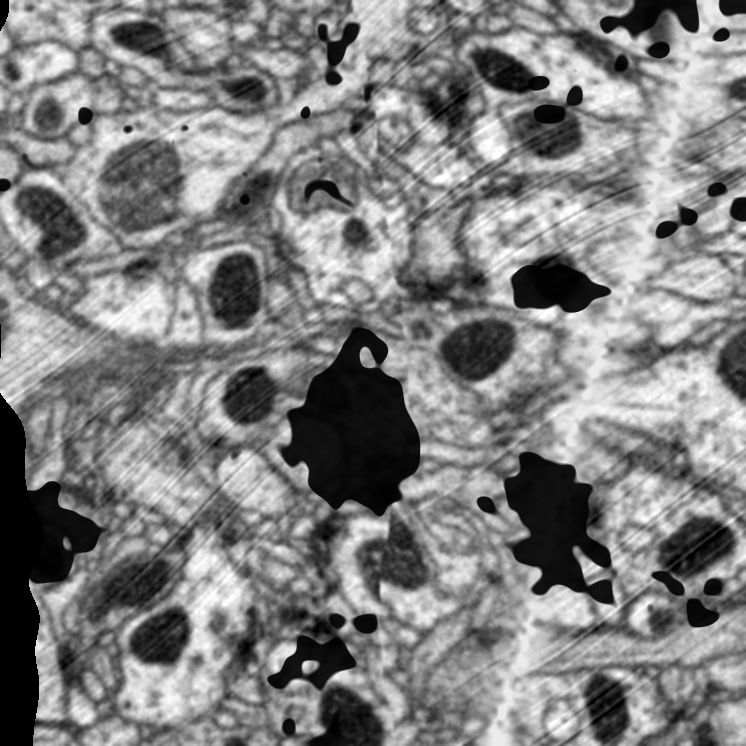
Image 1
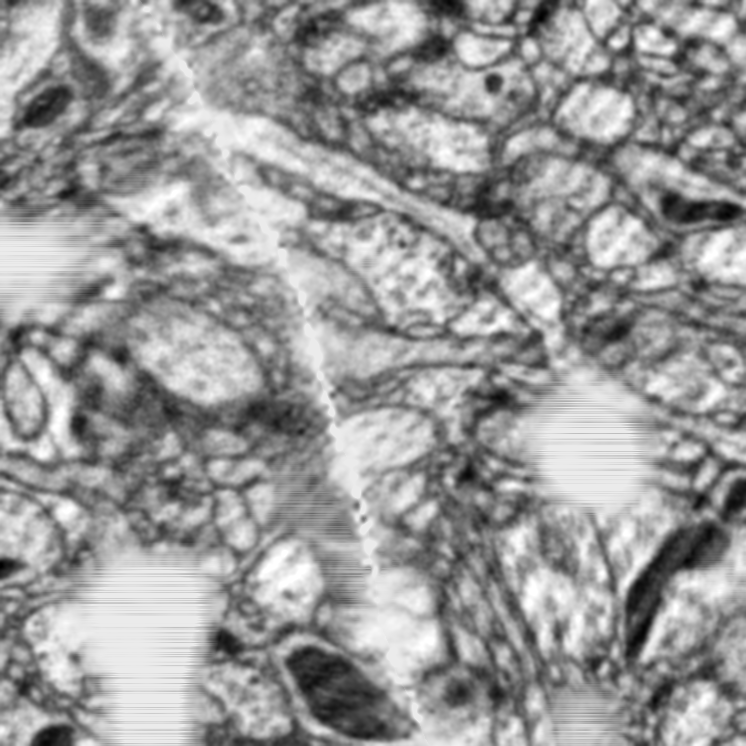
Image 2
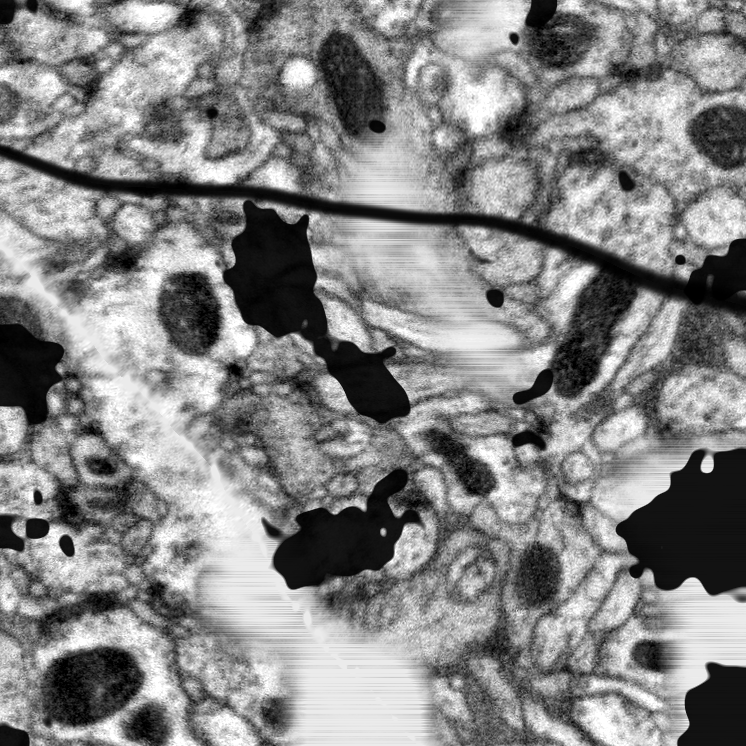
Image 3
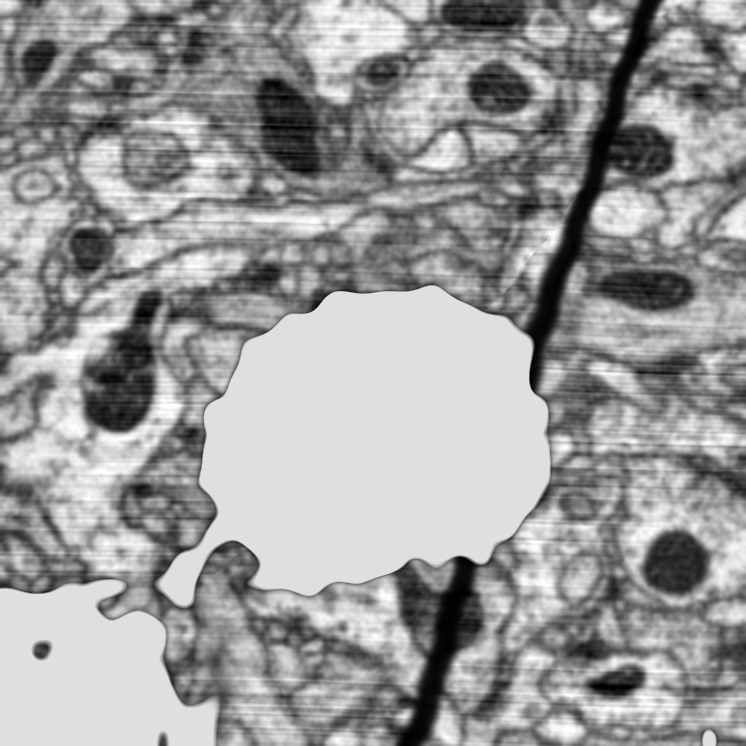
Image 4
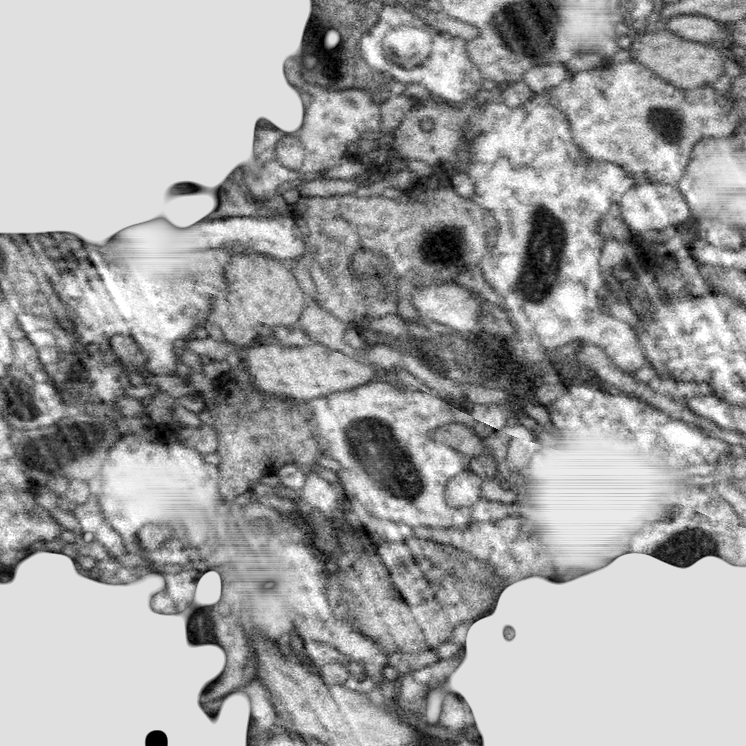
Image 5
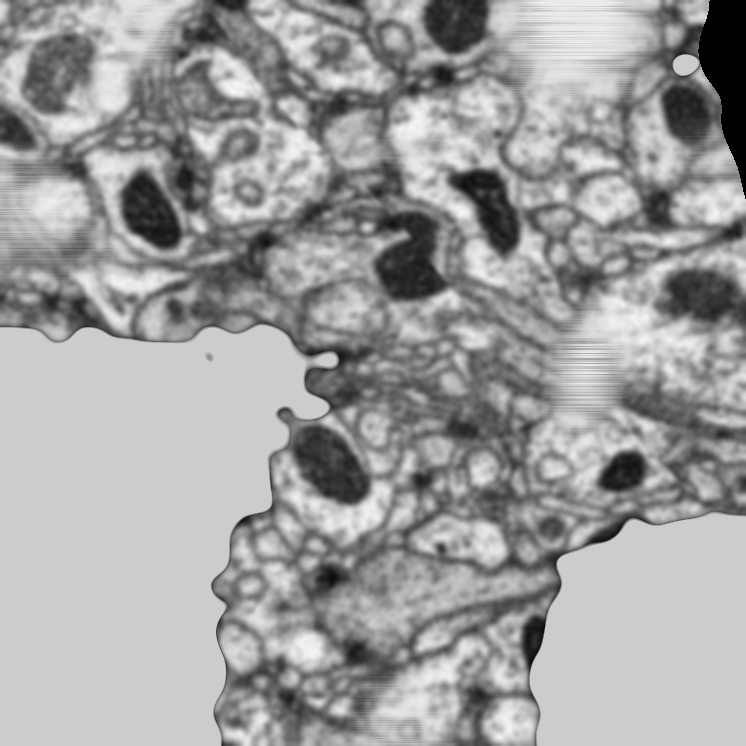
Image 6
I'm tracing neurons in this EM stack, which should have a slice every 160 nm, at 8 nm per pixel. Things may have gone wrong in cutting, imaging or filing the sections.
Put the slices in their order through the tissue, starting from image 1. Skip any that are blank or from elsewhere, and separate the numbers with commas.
1, 6, 5, 3, 4, 2

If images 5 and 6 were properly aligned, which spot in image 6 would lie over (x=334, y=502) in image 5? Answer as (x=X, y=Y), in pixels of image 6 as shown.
(x=295, y=511)

